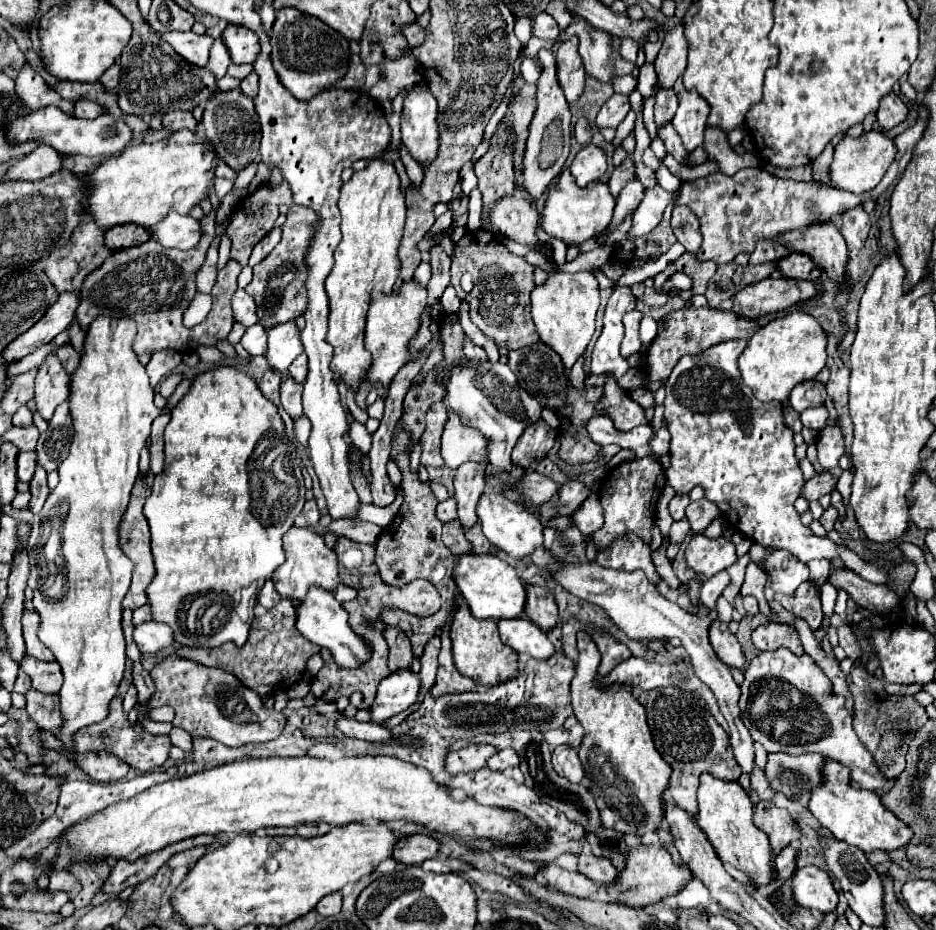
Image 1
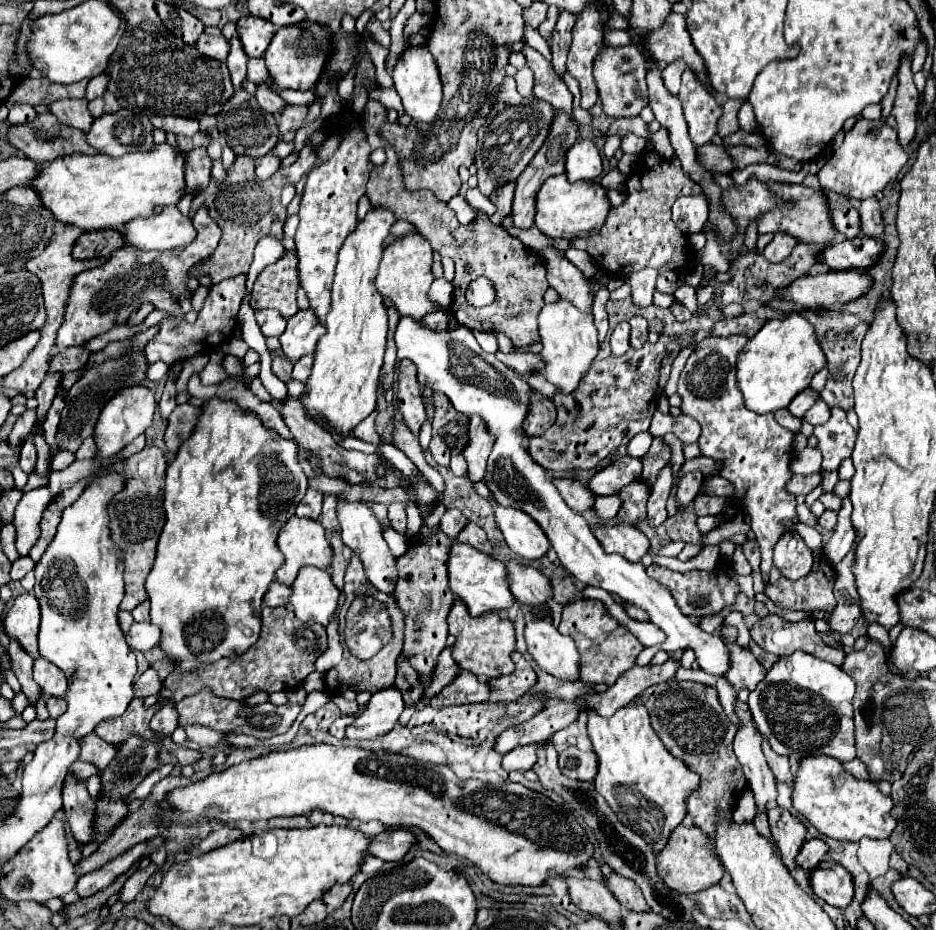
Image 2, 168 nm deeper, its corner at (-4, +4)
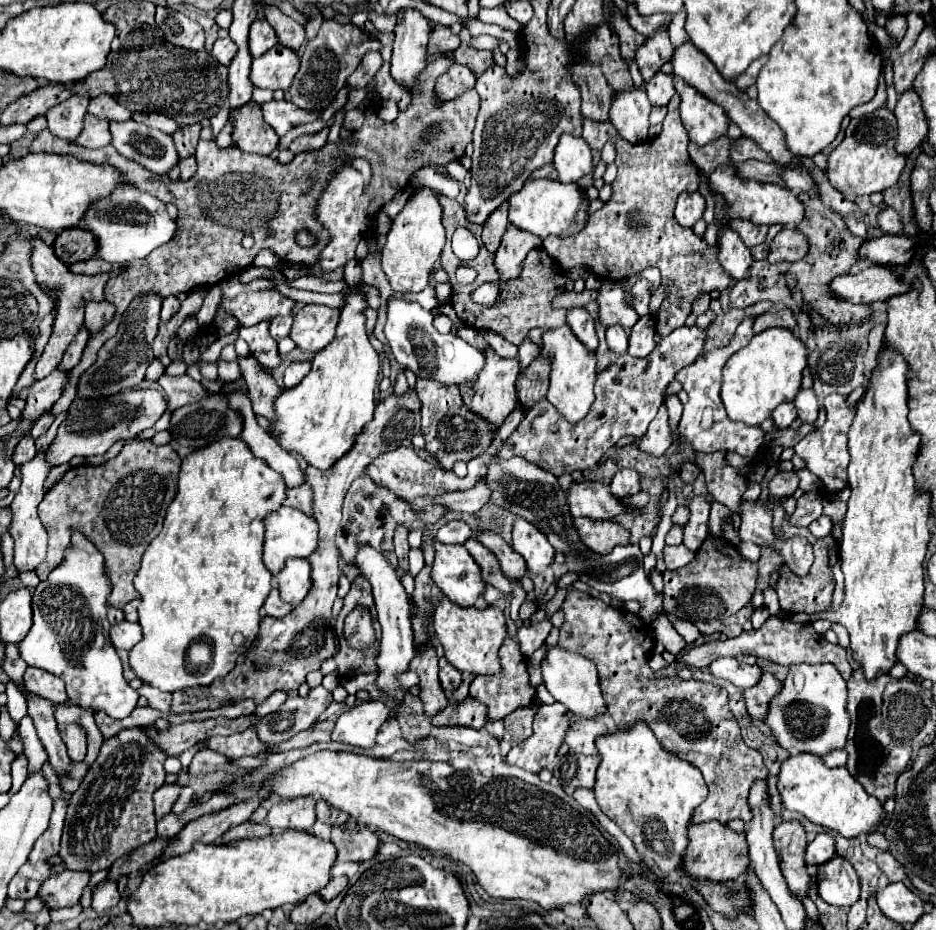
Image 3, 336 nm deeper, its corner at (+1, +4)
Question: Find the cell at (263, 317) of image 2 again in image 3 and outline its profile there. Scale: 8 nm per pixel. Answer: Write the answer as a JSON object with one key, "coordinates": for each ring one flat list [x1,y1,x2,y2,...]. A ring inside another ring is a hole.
{"coordinates":[[286,315,286,317,272,319,272,323,270,323,270,335,272,335,276,341,288,337,288,335,290,335,290,327,292,327,292,321,294,321,294,315]]}

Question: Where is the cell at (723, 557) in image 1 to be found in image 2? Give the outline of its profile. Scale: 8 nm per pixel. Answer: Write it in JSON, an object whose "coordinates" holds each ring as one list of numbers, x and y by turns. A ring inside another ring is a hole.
{"coordinates":[[741,545,735,547,735,555,733,555,733,569,739,573,739,575,751,575,751,565,747,563,745,555,743,555,743,549]]}

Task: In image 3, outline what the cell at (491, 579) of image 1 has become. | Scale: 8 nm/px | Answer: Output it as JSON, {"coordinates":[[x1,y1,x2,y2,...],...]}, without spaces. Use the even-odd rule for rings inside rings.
{"coordinates":[[434,541,434,551,432,581,452,603,472,607,486,587,472,555,464,545,444,545,440,541]]}

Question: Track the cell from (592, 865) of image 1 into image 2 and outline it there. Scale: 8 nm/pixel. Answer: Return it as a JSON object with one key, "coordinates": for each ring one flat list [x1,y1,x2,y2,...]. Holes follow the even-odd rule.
{"coordinates":[[611,871,611,873,605,873,603,881,607,883,609,891,617,897,617,901,619,901,625,909,629,909,629,911,639,911,639,913,649,911,643,895,641,895,641,891,639,891,639,887,635,887,635,883,631,883,629,879,623,879,623,875]]}

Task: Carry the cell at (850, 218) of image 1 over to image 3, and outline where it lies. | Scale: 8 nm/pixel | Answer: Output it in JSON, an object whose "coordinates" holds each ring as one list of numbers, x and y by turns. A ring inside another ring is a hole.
{"coordinates":[[892,207,884,209,884,211,878,215,878,223,880,223,882,233,902,233,902,227,904,227,900,215,898,215]]}

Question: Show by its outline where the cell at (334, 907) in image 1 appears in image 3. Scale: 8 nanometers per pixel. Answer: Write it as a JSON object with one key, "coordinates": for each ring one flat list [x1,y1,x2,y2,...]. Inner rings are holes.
{"coordinates":[[334,877,334,879,328,883,328,887,320,891,320,895,322,895,324,901,330,901,330,899,334,899,346,885,348,885,348,877]]}

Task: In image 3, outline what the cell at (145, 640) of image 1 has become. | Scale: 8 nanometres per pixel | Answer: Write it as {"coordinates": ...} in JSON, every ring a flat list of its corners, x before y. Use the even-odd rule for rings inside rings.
{"coordinates":[[122,621,118,625,112,625,110,629,110,641,116,649,132,649,138,641,142,641,142,627,140,623,130,623,130,621]]}

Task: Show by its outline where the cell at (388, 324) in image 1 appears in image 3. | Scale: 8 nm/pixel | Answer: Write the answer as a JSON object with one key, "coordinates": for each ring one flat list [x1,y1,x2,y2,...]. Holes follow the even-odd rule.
{"coordinates":[[424,187,410,195,404,209,392,219,388,241,382,247,382,269,396,293,422,291,428,285,428,275,438,261,446,243,446,229,442,225,442,205,438,193]]}

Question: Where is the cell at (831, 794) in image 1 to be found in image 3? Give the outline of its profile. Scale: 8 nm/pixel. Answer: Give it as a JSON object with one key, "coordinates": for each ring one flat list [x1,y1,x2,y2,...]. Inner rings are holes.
{"coordinates":[[798,753,796,757,788,757,786,761,782,761,778,791,786,809,798,811,812,823,834,829,842,837,856,837,860,833,878,829,878,819,884,813,880,801,870,797,864,787,848,773,846,767,830,769,818,755,812,753]]}

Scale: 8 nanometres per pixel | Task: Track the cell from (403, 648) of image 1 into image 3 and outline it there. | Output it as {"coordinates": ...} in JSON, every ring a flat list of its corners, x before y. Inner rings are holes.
{"coordinates":[[406,693,404,697,404,703,402,707,398,709,398,717,396,721,400,723,400,729,402,729,402,737,408,741,408,743,416,743,420,739,426,739,430,735,430,719,424,715,424,707,422,707,422,701,420,697,414,697,410,693]]}

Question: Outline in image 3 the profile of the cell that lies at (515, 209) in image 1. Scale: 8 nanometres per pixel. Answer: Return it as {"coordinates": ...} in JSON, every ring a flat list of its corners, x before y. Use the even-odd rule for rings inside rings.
{"coordinates":[[572,307,568,311,568,325,570,325,572,333,582,341,582,345,586,349,590,349,590,353,598,351,598,335,594,331,594,321,590,319,586,309]]}

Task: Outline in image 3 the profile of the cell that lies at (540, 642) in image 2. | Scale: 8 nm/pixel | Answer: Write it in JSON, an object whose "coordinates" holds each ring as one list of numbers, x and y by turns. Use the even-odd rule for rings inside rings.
{"coordinates":[[544,645,544,647,548,649,548,657,542,661,542,675,544,675,544,683,550,691,550,695,582,719,596,719,600,715,606,715,608,707,602,697,602,691,600,691,598,673,596,673,594,663,590,663,590,659,586,659,582,655,564,651,560,647,548,647,548,645]]}

